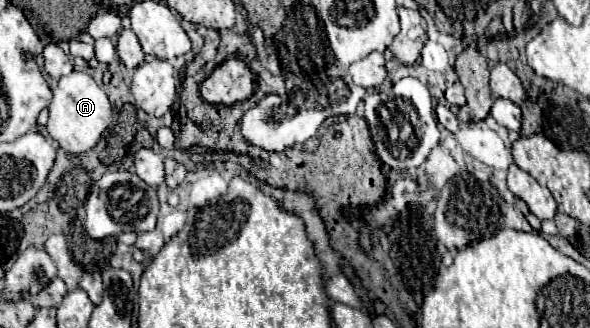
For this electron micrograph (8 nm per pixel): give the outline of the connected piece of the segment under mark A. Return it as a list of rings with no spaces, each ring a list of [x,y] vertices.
[[[73,71],[71,75],[61,77],[57,89],[53,91],[53,99],[49,103],[47,133],[69,155],[83,155],[97,145],[101,133],[109,127],[111,109],[113,107],[107,93],[95,83],[95,79],[85,71]]]

